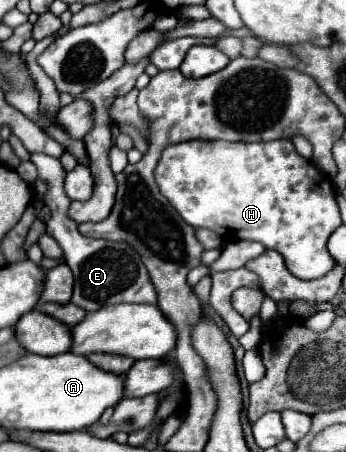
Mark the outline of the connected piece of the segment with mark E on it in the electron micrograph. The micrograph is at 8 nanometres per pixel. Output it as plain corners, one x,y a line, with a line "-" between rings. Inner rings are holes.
32,153
30,161
38,167
38,173
40,173
38,177
48,183
48,193
44,197
44,203
48,205
52,219
46,223
46,231
58,241
58,245
64,251
64,261
70,265
74,273
72,303
86,311
98,311
114,303
156,303
156,289
134,247
130,247
124,241
90,239
78,233
74,219
68,217
68,207
72,201
68,199
62,187
66,173
60,161
56,157
42,155
42,153

